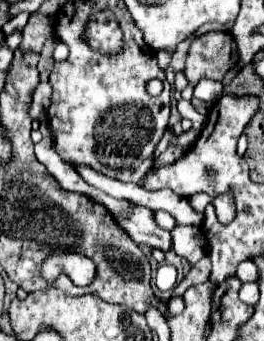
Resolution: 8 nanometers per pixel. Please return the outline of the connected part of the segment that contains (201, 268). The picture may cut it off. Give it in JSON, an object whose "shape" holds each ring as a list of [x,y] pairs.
{"shape":[[[204,257],[204,259],[200,259],[200,261],[192,267],[192,271],[172,289],[172,295],[184,295],[184,291],[186,291],[188,287],[198,285],[198,283],[204,283],[204,281],[208,279],[208,275],[210,275],[210,259]]]}

